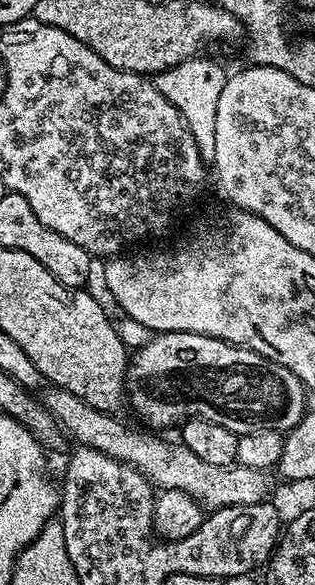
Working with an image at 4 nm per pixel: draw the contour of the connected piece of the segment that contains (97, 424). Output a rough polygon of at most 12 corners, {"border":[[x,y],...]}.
{"border":[[55,387],[65,434],[208,511],[269,496],[264,469],[205,463]]}

